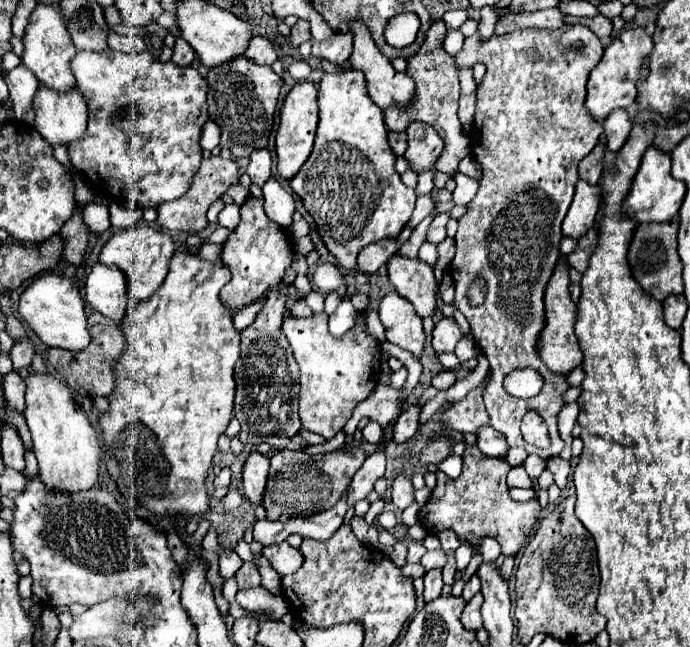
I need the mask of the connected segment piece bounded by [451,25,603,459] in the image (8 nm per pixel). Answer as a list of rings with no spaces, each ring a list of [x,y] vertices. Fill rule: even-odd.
[[[577,25],[577,29],[565,27],[559,31],[535,27],[517,29],[505,35],[493,35],[487,41],[483,41],[477,31],[475,35],[465,39],[463,49],[455,55],[457,71],[473,67],[475,63],[483,63],[487,67],[485,81],[477,89],[475,123],[469,135],[471,153],[481,163],[483,177],[475,199],[469,203],[469,211],[459,219],[459,231],[455,235],[457,253],[451,261],[451,275],[455,279],[457,291],[455,303],[457,309],[467,317],[477,345],[481,347],[483,355],[489,359],[491,365],[491,383],[487,385],[483,395],[491,427],[505,435],[509,447],[523,447],[527,453],[535,453],[543,459],[559,455],[565,447],[565,441],[561,439],[557,429],[557,417],[565,405],[563,395],[569,389],[569,383],[567,375],[553,373],[545,367],[535,347],[545,327],[545,289],[561,255],[561,221],[571,205],[575,183],[579,181],[577,167],[579,161],[593,151],[603,131],[601,123],[591,121],[589,111],[585,109],[585,83],[591,69],[601,61],[601,57],[603,43],[591,29],[585,29],[583,25]],[[477,279],[483,279],[487,287],[483,307],[473,307],[467,299],[467,291]],[[515,367],[535,367],[543,375],[545,387],[537,397],[517,399],[505,391],[503,379]],[[527,409],[539,411],[539,415],[549,423],[549,449],[537,449],[523,441],[519,427]]]

